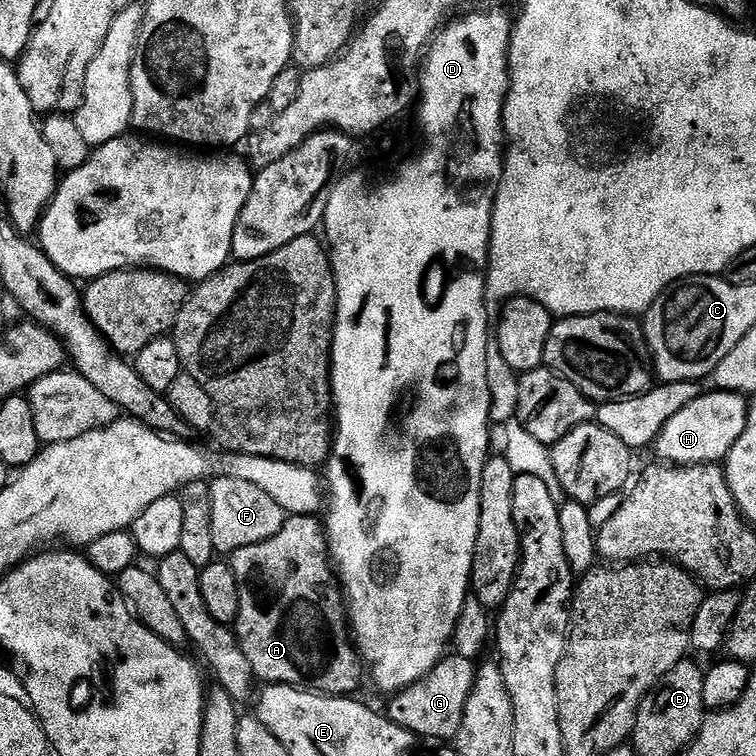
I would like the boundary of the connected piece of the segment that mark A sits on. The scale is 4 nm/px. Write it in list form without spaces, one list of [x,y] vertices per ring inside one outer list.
[[[288,516],[282,530],[274,534],[274,538],[266,538],[266,542],[254,546],[242,546],[242,550],[231,553],[230,563],[234,574],[238,578],[240,587],[240,605],[238,618],[234,625],[236,640],[240,644],[242,654],[246,654],[246,662],[252,667],[252,675],[257,681],[265,685],[292,684],[295,688],[306,688],[317,694],[324,693],[329,696],[346,696],[356,694],[360,688],[360,672],[362,676],[362,661],[346,631],[346,601],[340,586],[337,573],[334,571],[333,561],[328,551],[328,534],[323,523],[319,524],[316,516]]]

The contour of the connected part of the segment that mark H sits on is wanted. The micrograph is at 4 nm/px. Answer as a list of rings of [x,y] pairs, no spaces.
[[[711,391],[696,396],[690,406],[682,406],[682,410],[662,426],[654,445],[661,461],[673,466],[714,464],[723,461],[734,442],[742,438],[748,421],[749,397],[739,392]]]

